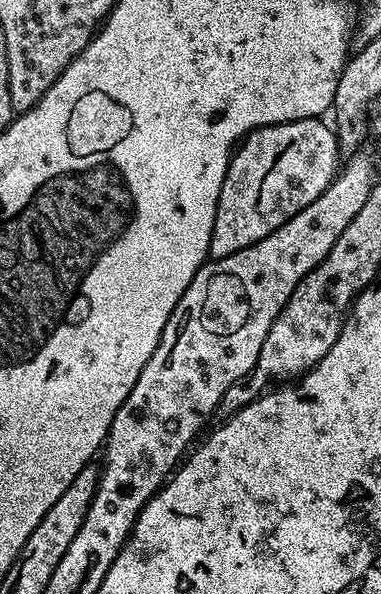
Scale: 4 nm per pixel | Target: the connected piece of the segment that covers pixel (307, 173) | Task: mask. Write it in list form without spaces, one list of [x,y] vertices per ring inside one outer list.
[[[316,118],[270,124],[247,133],[227,165],[225,182],[221,186],[211,231],[211,260],[232,256],[237,250],[245,250],[245,246],[261,242],[261,238],[273,234],[277,226],[305,210],[309,202],[330,186],[341,157],[334,131],[323,122]]]

